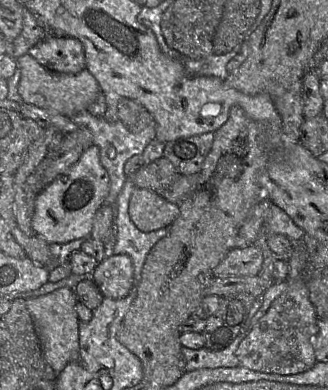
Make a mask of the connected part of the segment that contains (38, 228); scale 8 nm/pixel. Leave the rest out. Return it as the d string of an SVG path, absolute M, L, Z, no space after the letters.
M92 145L66 172L59 175L36 197L32 229L34 235L48 244L64 244L91 234L97 210L105 203L109 193L110 180L100 162L100 149Z

